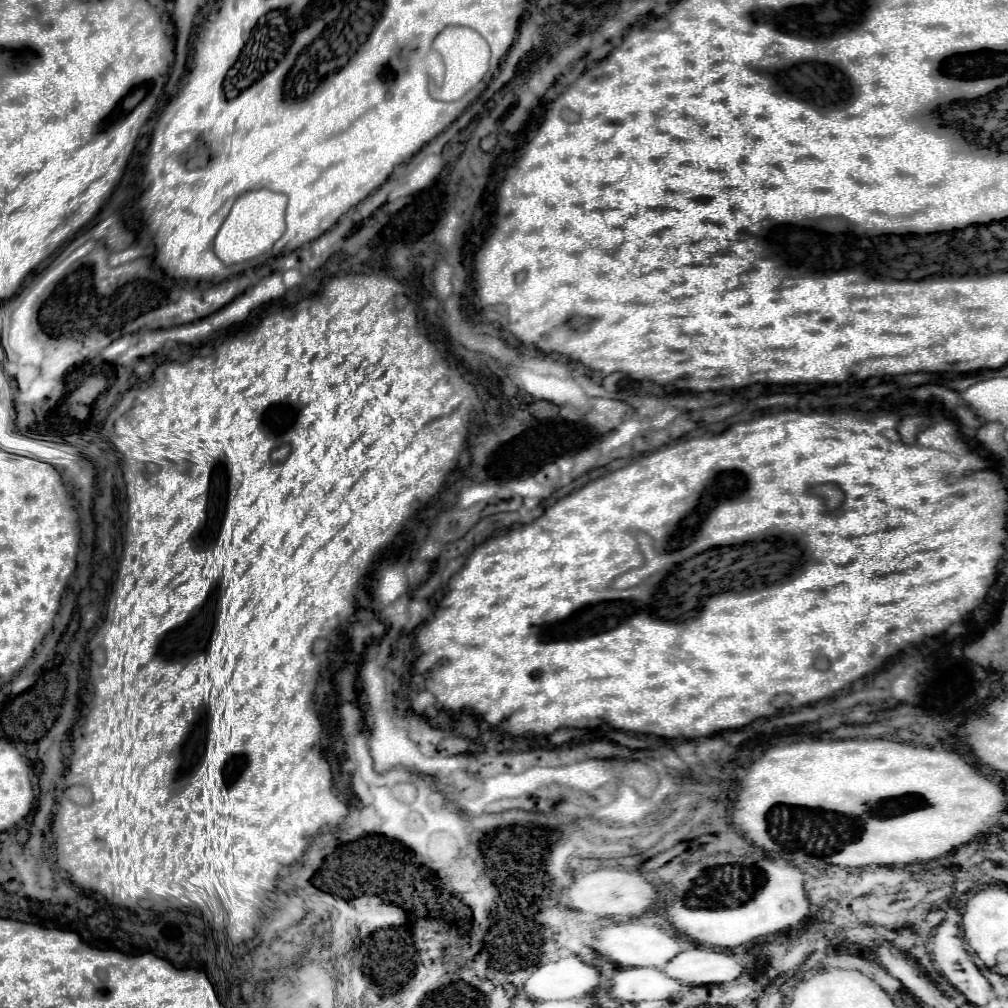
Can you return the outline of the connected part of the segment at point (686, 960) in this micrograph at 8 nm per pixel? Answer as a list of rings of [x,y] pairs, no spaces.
[[[694,947],[676,955],[666,967],[666,975],[678,979],[680,983],[696,985],[716,985],[734,981],[744,973],[744,965],[736,961],[736,955],[720,953],[704,947]]]

